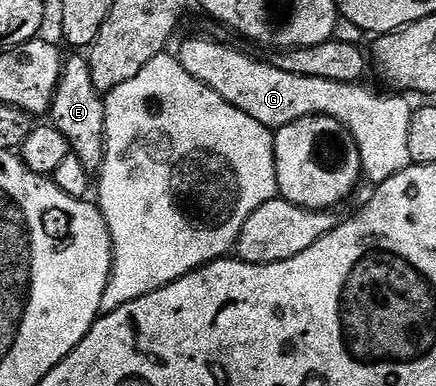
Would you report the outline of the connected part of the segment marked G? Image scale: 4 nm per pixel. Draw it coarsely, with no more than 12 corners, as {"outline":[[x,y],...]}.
{"outline":[[192,36],[178,59],[218,98],[281,128],[329,116],[373,185],[412,163],[413,105],[286,74]]}

